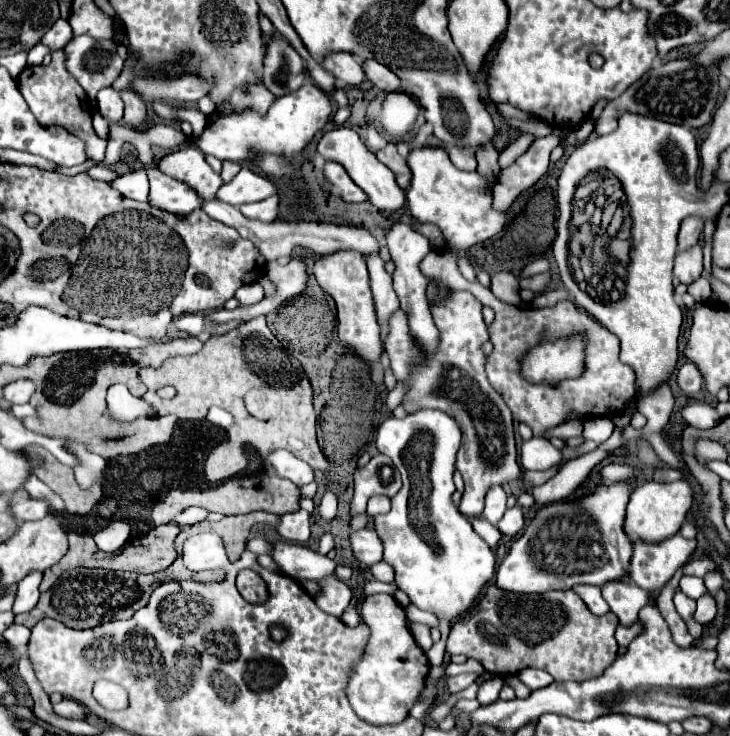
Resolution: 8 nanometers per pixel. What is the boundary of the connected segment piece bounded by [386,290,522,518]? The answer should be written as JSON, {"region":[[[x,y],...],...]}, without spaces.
{"region":[[[452,290],[448,300],[442,300],[430,310],[440,330],[440,352],[436,352],[432,360],[424,356],[420,368],[412,364],[420,348],[416,348],[416,344],[412,344],[412,336],[408,336],[406,316],[402,310],[396,310],[390,318],[386,350],[396,380],[408,380],[410,384],[410,392],[402,400],[406,404],[406,410],[412,414],[420,408],[440,408],[458,422],[462,430],[462,446],[458,450],[456,470],[460,474],[470,474],[470,488],[462,494],[458,510],[464,516],[474,518],[482,514],[484,498],[490,486],[502,486],[522,476],[514,442],[512,412],[502,396],[490,386],[484,372],[486,354],[482,352],[482,344],[488,342],[488,330],[482,318],[482,304],[470,292]]]}

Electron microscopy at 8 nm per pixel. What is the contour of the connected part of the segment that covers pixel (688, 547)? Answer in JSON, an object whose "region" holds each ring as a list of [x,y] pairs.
{"region":[[[674,534],[662,542],[634,542],[630,560],[632,582],[644,590],[662,590],[674,572],[694,554],[696,540]]]}

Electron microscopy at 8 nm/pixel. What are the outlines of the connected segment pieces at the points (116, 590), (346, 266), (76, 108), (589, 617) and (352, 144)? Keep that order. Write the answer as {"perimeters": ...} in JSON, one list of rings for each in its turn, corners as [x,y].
{"perimeters":[[[[178,558],[168,570],[156,572],[156,574],[136,574],[136,572],[112,572],[104,568],[76,568],[72,572],[66,572],[60,576],[60,580],[46,592],[42,592],[38,604],[24,614],[16,616],[16,624],[24,624],[32,628],[38,620],[50,616],[64,624],[70,624],[70,628],[94,628],[98,624],[130,618],[138,608],[148,604],[150,594],[162,582],[168,580],[196,580],[196,572],[190,572],[184,568],[182,560]]],[[[336,252],[336,256],[324,256],[316,260],[314,276],[318,284],[336,300],[338,334],[340,334],[342,346],[352,348],[368,364],[374,364],[380,358],[382,342],[380,342],[380,326],[376,320],[376,310],[374,310],[374,298],[370,292],[366,260],[358,252]]],[[[62,50],[52,54],[52,62],[48,66],[26,66],[18,76],[18,88],[30,106],[32,114],[44,124],[64,124],[72,134],[80,136],[86,142],[88,158],[92,160],[104,160],[106,152],[106,140],[100,140],[92,128],[92,112],[90,102],[82,86],[76,82],[76,78],[66,70],[66,56]]],[[[494,584],[484,590],[484,596],[478,602],[478,608],[468,612],[468,616],[460,616],[450,628],[446,650],[448,654],[466,654],[468,658],[478,660],[484,670],[492,676],[514,676],[524,668],[540,668],[554,676],[554,680],[588,680],[600,676],[614,660],[618,653],[618,644],[614,638],[619,620],[609,611],[605,615],[595,616],[588,610],[576,592],[544,592],[532,596],[516,596],[512,592],[500,592]]],[[[336,128],[332,132],[326,132],[320,142],[318,142],[318,152],[324,156],[324,160],[336,160],[340,162],[348,176],[366,192],[368,200],[382,212],[396,212],[404,206],[406,202],[406,194],[404,190],[398,186],[394,174],[390,168],[386,168],[382,162],[378,162],[378,158],[362,144],[362,140],[358,138],[358,134],[352,128]]]]}

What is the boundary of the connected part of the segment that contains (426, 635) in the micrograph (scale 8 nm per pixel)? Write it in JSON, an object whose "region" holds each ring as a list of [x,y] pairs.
{"region":[[[412,624],[410,632],[412,632],[415,641],[418,642],[418,646],[420,646],[424,652],[432,646],[432,640],[430,640],[430,628],[428,628],[428,626],[424,626],[424,624]]]}

